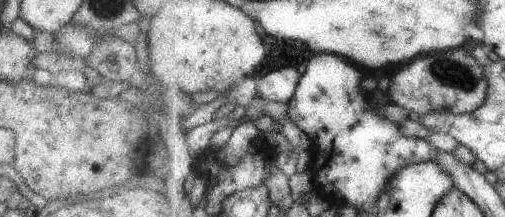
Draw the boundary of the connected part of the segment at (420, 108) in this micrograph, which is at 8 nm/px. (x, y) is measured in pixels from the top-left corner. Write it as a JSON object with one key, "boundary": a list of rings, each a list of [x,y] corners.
{"boundary":[[[469,47],[423,54],[417,56],[417,60],[401,66],[401,70],[393,78],[389,96],[393,104],[418,116],[439,110],[451,110],[454,114],[471,114],[484,106],[487,98],[487,80],[482,67],[471,56]]]}

